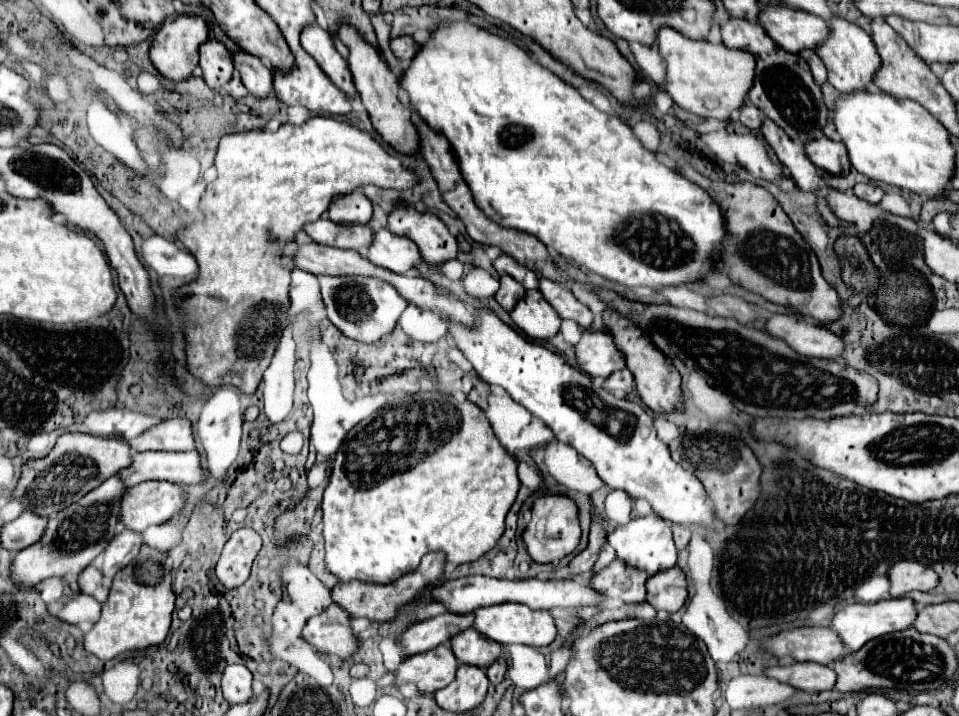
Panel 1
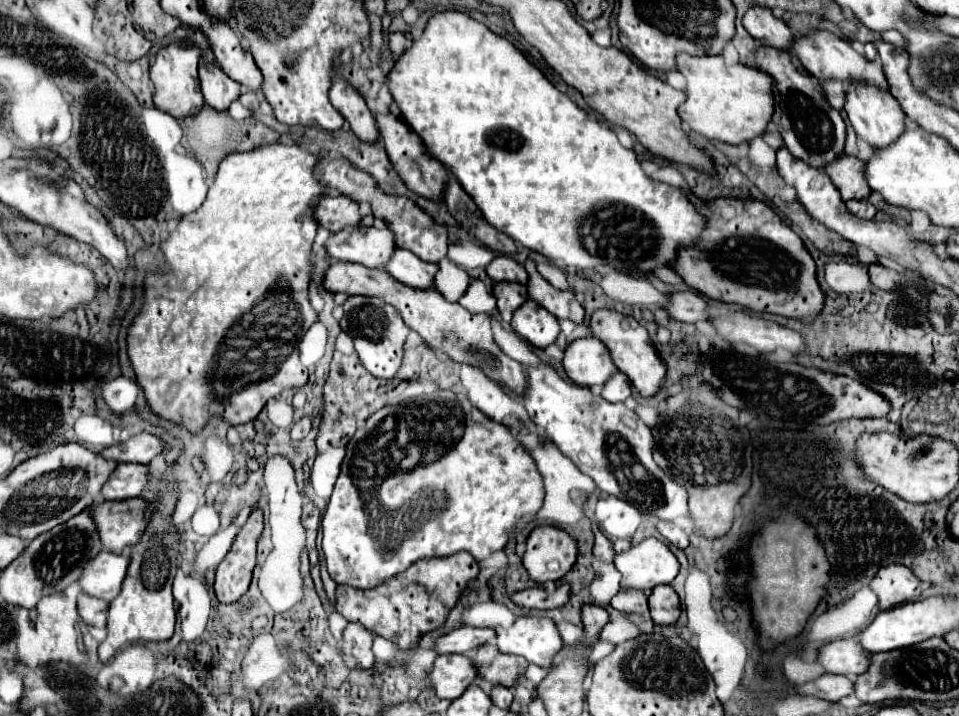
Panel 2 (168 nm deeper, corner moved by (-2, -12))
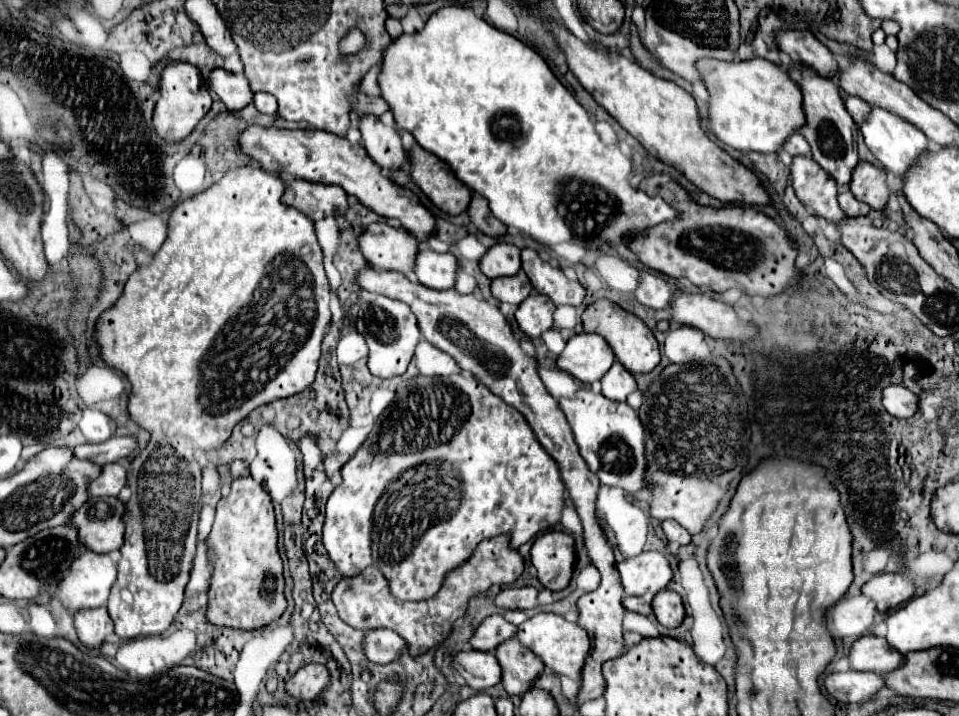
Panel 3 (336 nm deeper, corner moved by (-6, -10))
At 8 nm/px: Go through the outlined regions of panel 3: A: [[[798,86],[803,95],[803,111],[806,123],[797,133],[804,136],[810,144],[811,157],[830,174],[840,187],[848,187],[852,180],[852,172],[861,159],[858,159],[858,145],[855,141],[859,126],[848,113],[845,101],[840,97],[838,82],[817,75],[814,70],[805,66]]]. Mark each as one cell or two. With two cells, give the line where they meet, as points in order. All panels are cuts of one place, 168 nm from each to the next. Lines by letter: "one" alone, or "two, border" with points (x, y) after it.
A: one

